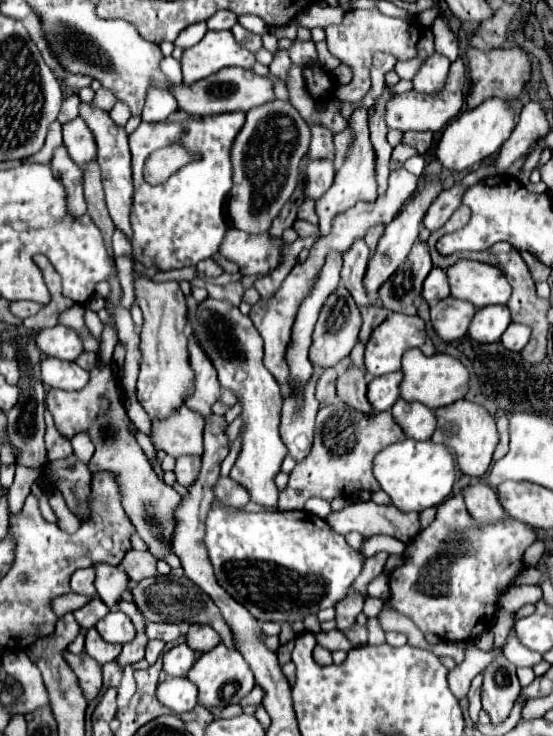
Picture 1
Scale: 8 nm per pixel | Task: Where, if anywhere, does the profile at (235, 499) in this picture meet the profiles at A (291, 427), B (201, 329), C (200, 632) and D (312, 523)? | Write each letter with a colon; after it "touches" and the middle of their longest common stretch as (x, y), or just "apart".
A: apart
B: touches (242, 485)
C: apart
D: touches (226, 506)

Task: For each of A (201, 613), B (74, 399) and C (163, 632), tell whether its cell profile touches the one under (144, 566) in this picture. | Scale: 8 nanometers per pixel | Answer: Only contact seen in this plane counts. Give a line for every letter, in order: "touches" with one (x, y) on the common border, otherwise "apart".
A: touches (147, 577)
B: touches (151, 554)
C: apart

